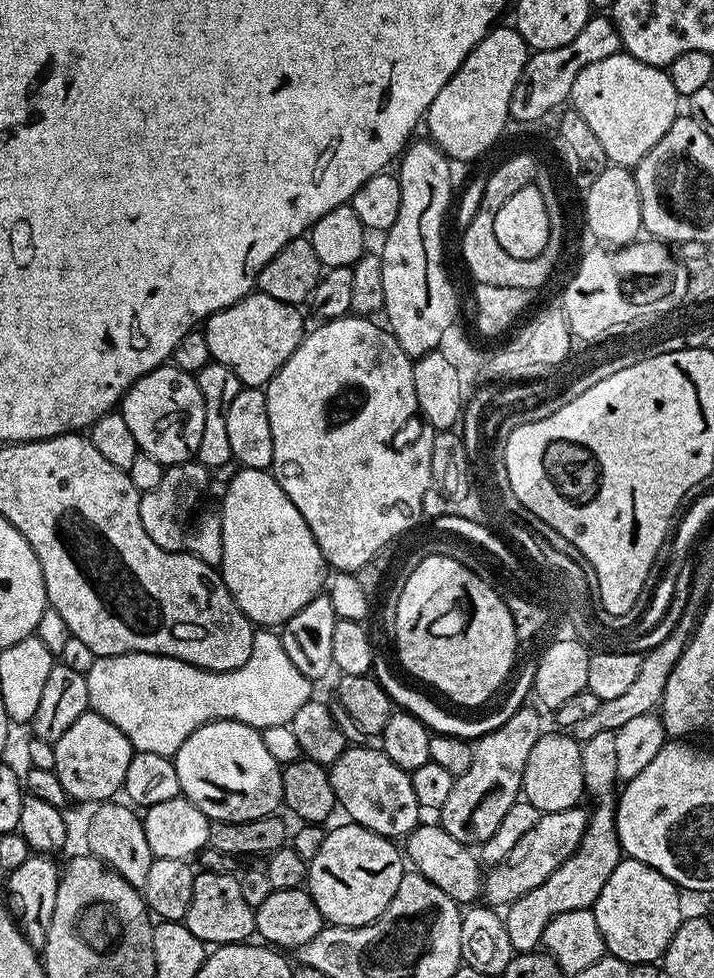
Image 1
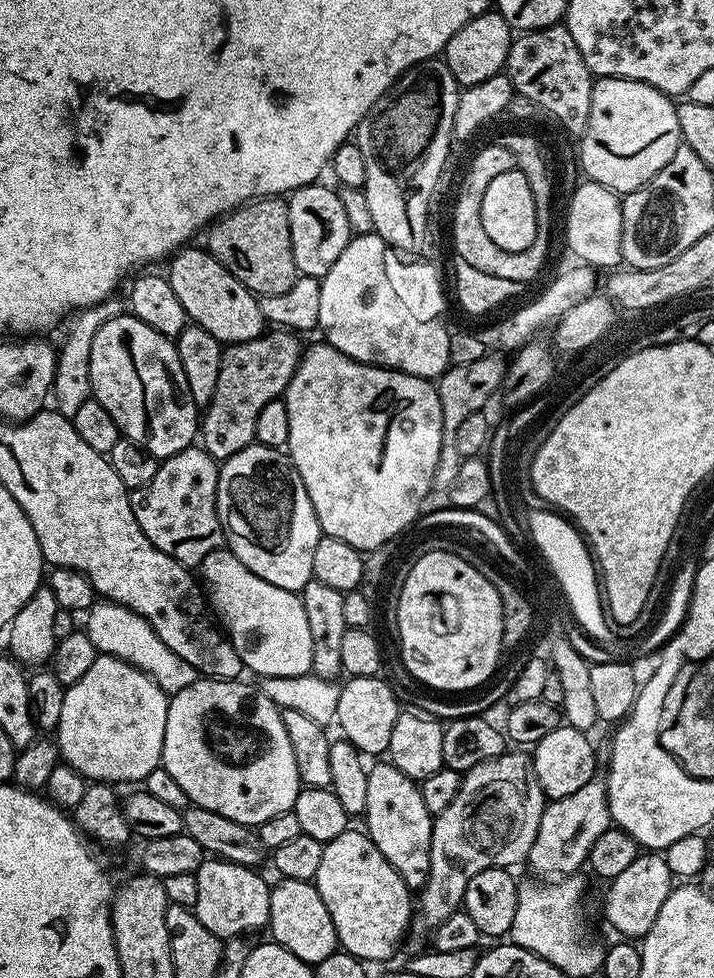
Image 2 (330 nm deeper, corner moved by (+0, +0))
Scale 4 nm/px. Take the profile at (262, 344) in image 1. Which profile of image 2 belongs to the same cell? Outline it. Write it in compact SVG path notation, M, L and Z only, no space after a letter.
M185 246L175 253L167 261L169 264L166 269L170 286L174 286L174 294L178 294L178 299L182 302L189 321L202 326L202 330L207 330L209 334L214 334L214 338L218 338L224 346L250 342L254 338L263 336L266 331L266 321L256 295L246 286L242 286L242 282L238 282L238 278L234 278L230 270L226 270L226 266L222 266L222 262L218 262L203 247L192 247Z

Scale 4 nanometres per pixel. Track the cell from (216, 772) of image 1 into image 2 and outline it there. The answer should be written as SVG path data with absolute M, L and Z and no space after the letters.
M197 678L190 686L171 693L168 701L168 713L166 714L162 767L170 774L170 778L174 778L174 782L178 782L178 786L182 786L182 790L188 795L189 801L195 807L214 810L214 814L222 814L222 818L230 818L239 824L259 826L262 822L266 822L266 818L274 818L274 814L290 812L302 785L298 766L294 763L294 749L290 746L290 738L286 735L286 726L282 726L280 709L274 702L270 702L270 698L266 698L266 694L261 692L255 683L243 684L242 681L243 679L240 678L234 680Z

